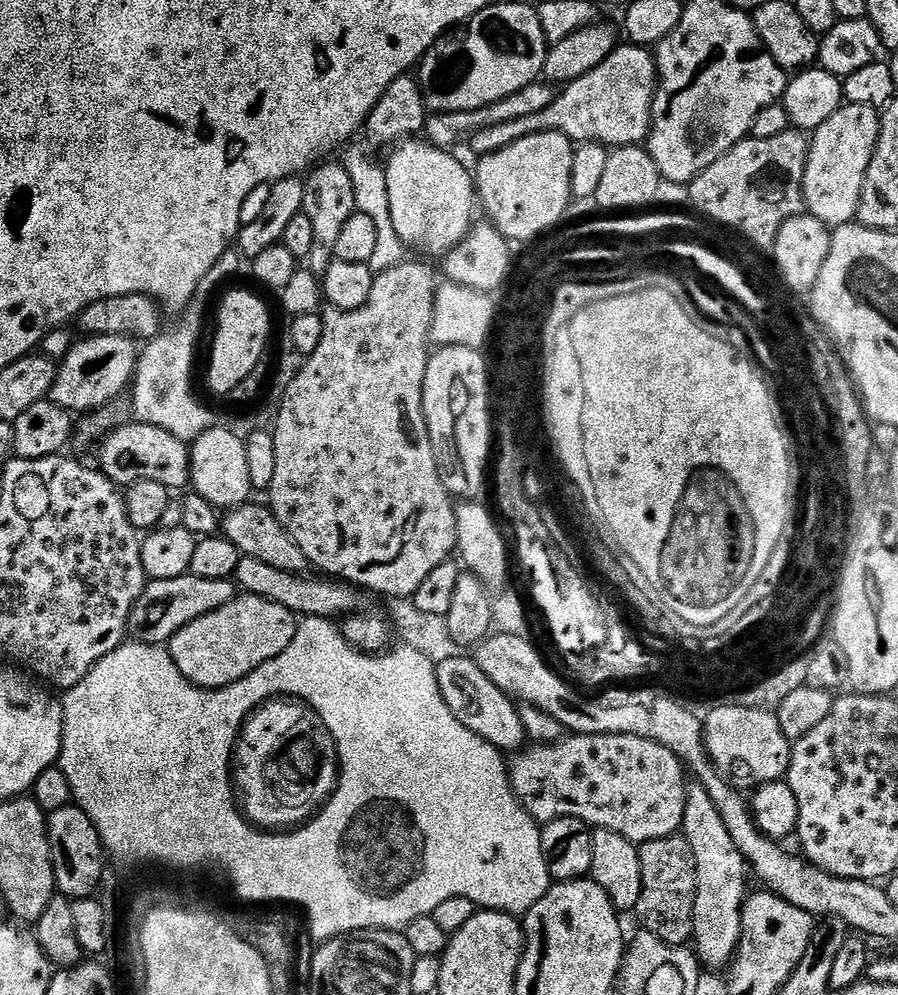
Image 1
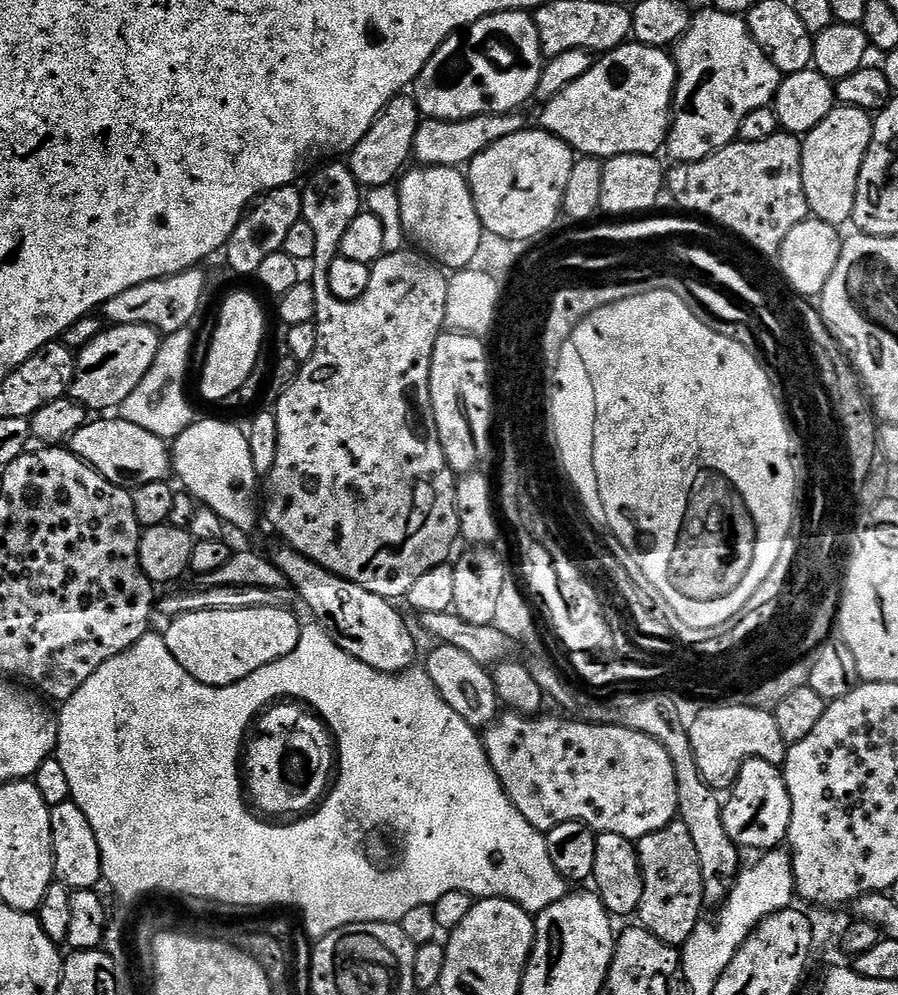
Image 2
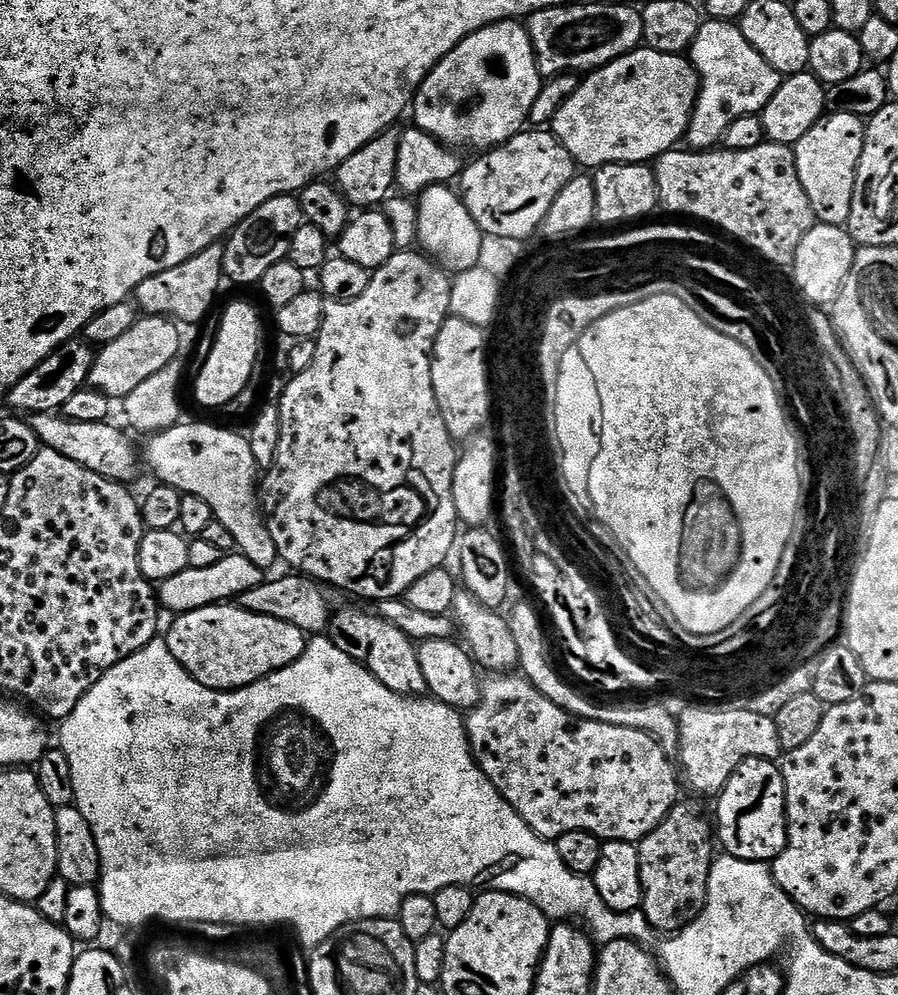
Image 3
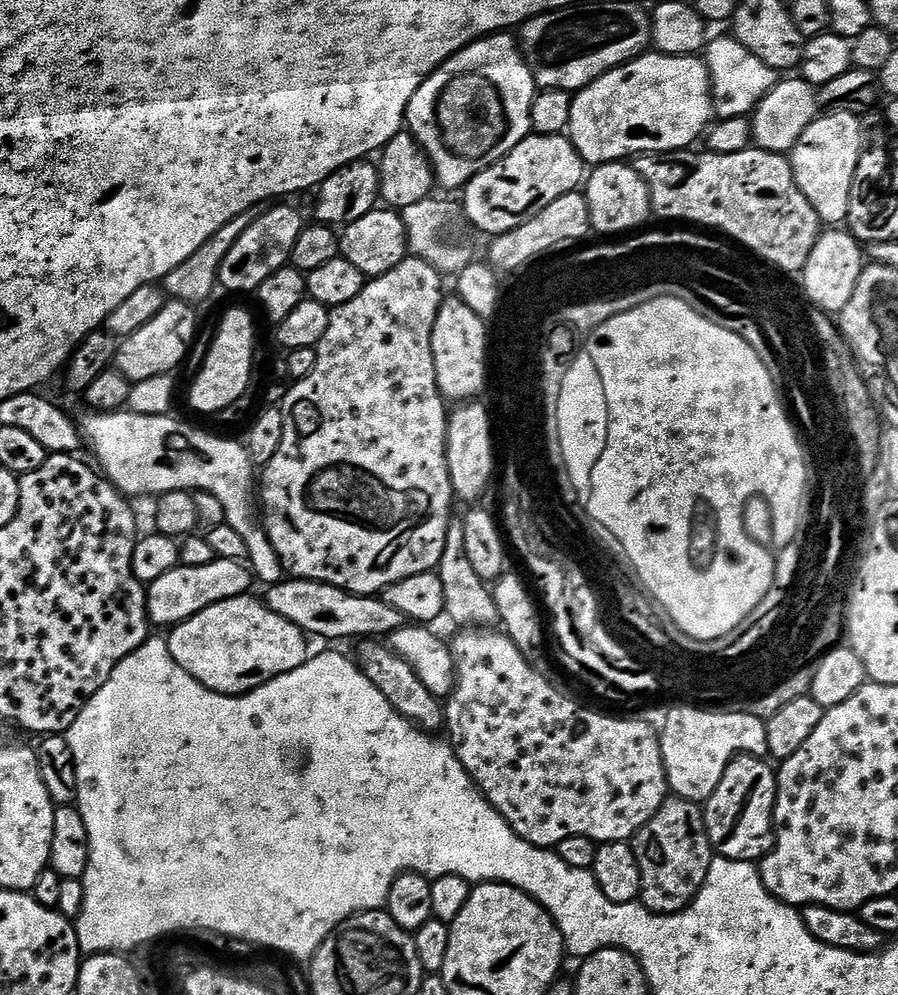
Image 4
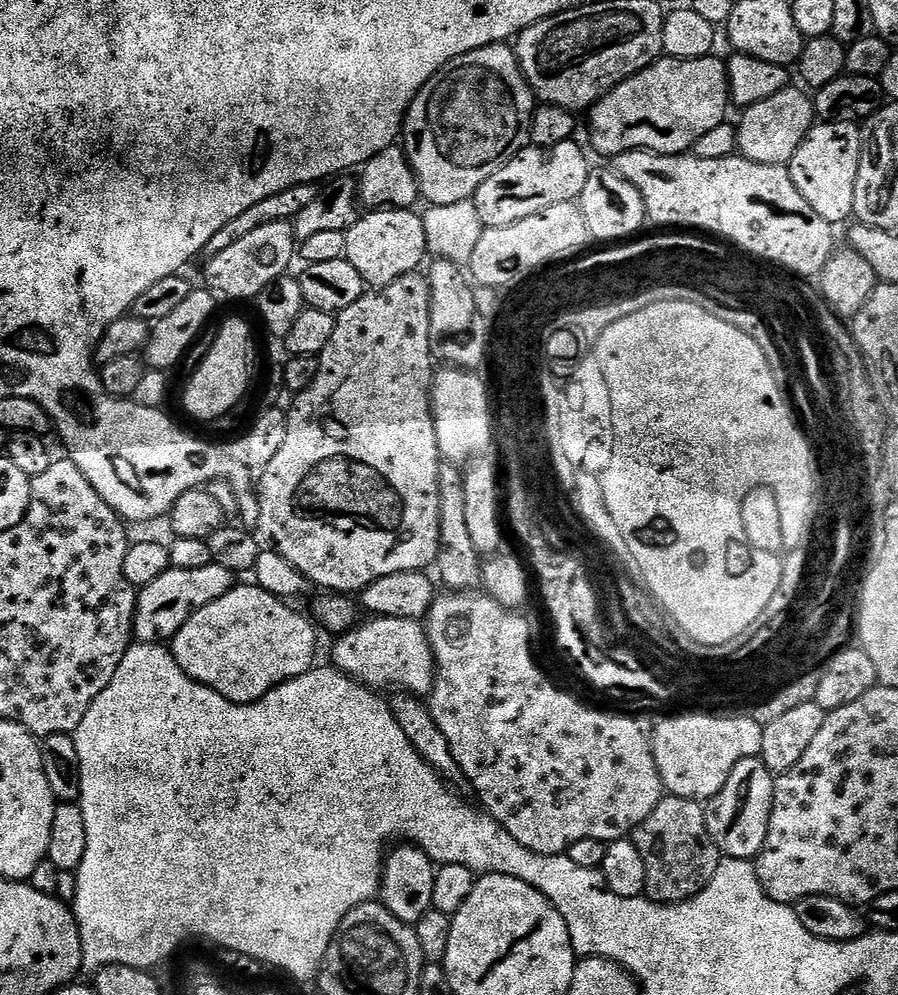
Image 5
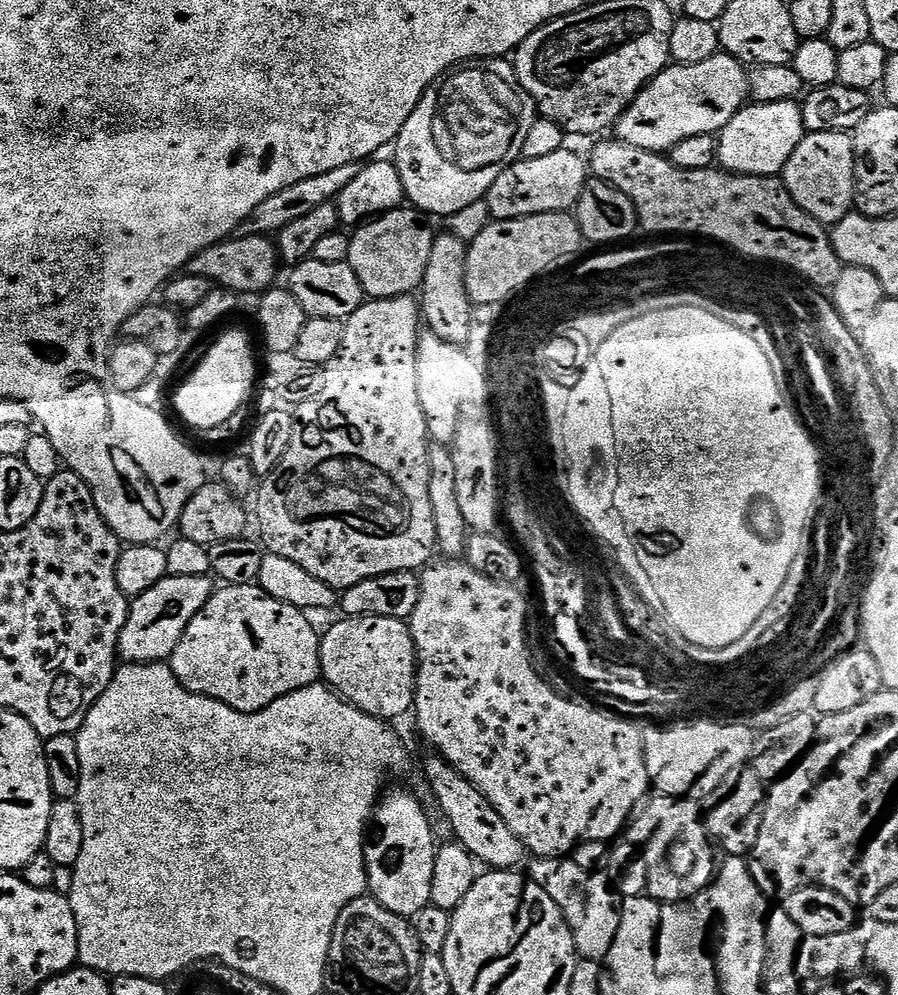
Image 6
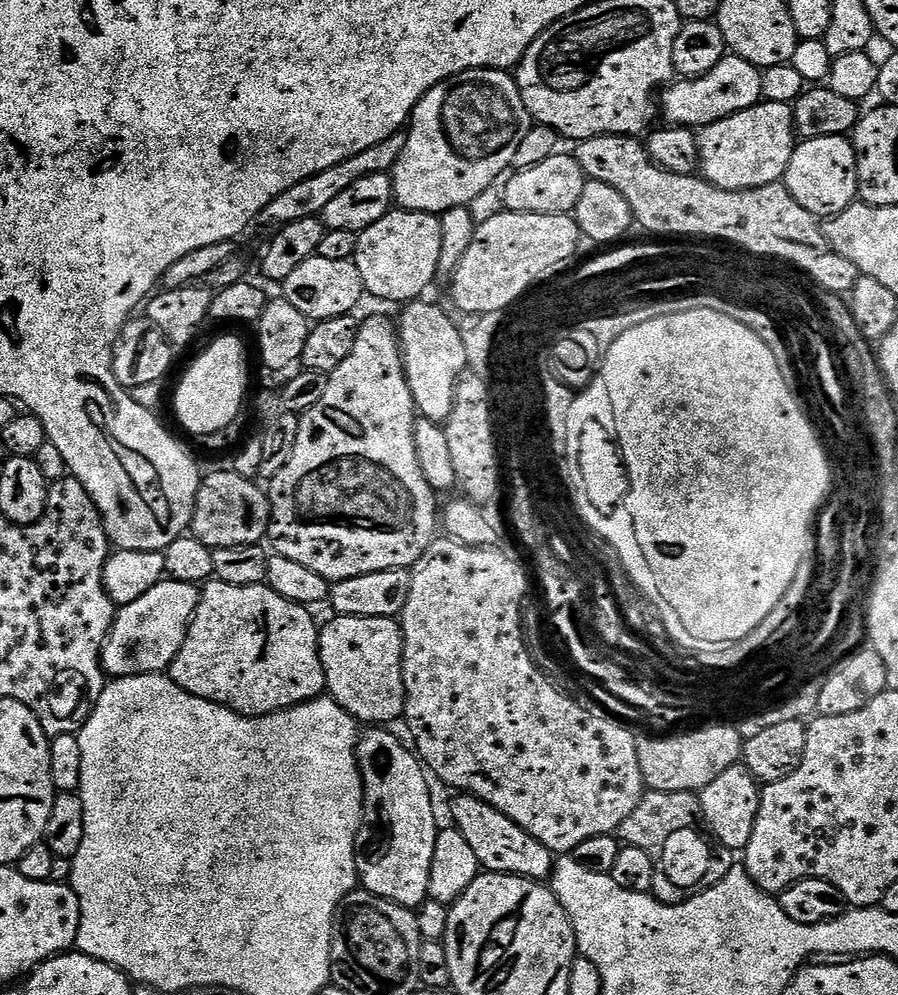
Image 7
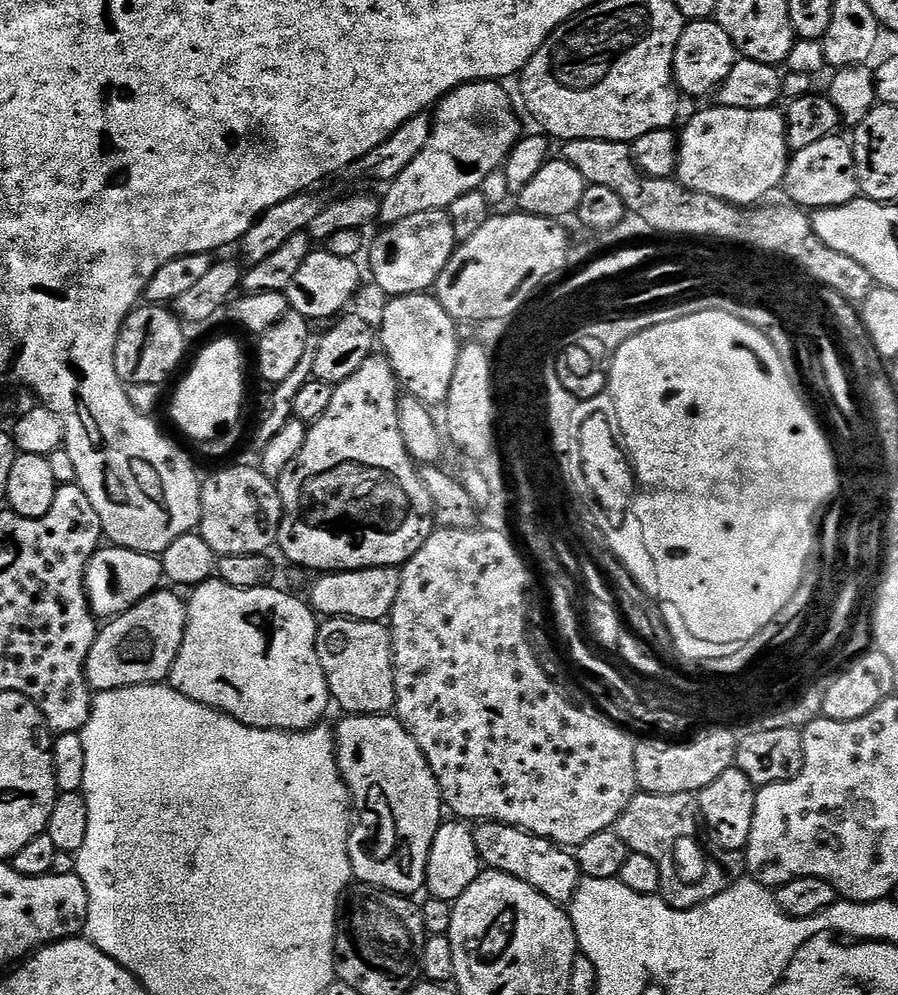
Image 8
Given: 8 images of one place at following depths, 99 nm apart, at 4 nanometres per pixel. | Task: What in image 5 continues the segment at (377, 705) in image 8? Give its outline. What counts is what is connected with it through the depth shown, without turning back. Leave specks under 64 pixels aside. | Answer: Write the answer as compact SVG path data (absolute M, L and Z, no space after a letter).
M377 616L375 618L368 618L368 621L361 623L359 626L350 629L349 632L343 633L339 637L340 640L332 648L332 660L331 663L335 665L339 671L343 672L345 676L348 676L352 680L356 680L359 684L364 685L366 688L373 690L381 690L380 688L396 688L392 690L399 690L404 694L411 694L417 698L424 698L431 693L432 687L436 685L436 659L432 653L432 647L428 641L428 629L421 621L411 620L410 618L390 618L389 616Z

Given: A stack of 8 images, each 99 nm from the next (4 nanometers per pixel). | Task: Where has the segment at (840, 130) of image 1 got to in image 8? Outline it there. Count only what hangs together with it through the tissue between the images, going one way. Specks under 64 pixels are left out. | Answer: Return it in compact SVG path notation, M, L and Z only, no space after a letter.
M837 134L822 138L822 142L814 142L814 146L806 146L806 150L795 153L788 161L788 169L784 175L782 185L783 191L788 191L788 196L793 205L804 210L815 210L818 208L833 208L842 206L846 202L857 199L861 195L858 174L856 173L856 159L852 153L851 143Z

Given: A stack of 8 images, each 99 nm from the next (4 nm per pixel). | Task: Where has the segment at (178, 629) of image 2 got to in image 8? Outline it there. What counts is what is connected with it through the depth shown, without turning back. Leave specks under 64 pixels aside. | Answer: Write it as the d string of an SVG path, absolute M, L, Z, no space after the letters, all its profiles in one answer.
M213 578L191 589L186 603L186 630L170 673L170 683L178 694L217 708L251 728L305 732L323 721L320 719L330 705L330 697L316 649L318 616L305 601L304 605L298 597L279 592L276 586L238 590L238 586L226 586L226 582Z

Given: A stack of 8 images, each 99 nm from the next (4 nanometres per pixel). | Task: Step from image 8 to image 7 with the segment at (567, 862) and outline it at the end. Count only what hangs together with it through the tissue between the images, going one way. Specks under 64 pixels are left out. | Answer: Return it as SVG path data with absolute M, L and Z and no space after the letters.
M453 795L451 823L460 831L462 838L474 850L484 872L500 872L504 876L523 876L526 880L544 882L552 875L554 853L538 842L522 826L518 826L506 814L494 806L482 802L477 796Z

